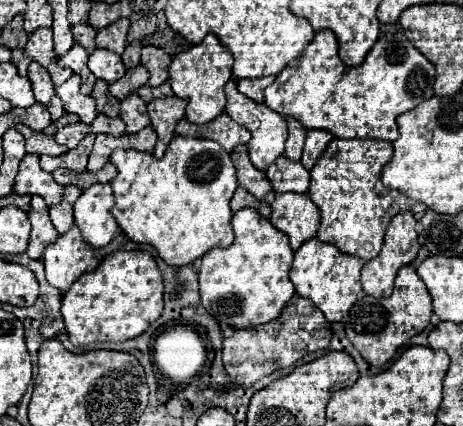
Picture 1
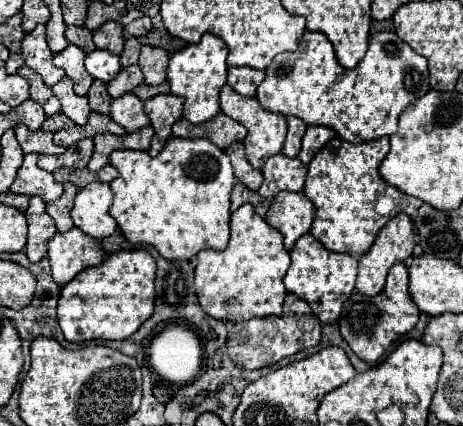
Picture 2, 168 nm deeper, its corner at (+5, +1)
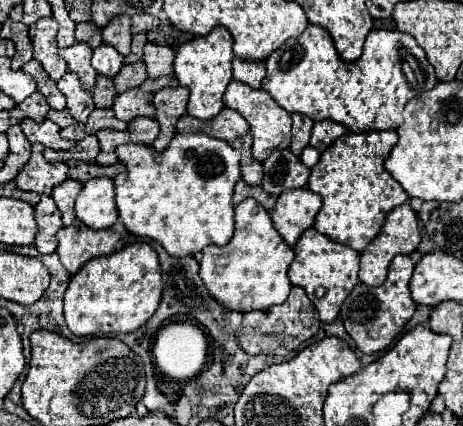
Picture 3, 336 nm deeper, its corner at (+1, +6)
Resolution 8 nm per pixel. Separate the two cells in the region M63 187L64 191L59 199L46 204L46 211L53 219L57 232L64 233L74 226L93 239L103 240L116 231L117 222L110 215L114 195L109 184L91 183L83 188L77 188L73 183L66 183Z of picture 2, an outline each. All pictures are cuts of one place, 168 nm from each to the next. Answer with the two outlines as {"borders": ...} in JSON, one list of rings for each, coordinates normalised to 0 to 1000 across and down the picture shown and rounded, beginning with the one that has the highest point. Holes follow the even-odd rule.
{"borders":[[[[158,430],[136,432],[138,448],[127,467],[99,479],[99,495],[114,514],[123,545],[138,547],[153,538],[160,526],[153,514],[151,495],[158,488],[162,462],[173,441]]],[[[197,430],[168,448],[151,505],[166,533],[201,561],[222,563],[255,535],[238,505],[246,458],[235,432]]]]}

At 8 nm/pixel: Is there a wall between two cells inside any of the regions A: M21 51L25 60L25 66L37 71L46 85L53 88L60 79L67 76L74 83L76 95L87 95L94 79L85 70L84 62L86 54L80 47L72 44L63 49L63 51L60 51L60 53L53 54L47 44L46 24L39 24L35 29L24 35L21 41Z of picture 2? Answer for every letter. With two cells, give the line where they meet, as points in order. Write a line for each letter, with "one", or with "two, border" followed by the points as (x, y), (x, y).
A: two, border (54, 54), (52, 62), (62, 68), (66, 75)

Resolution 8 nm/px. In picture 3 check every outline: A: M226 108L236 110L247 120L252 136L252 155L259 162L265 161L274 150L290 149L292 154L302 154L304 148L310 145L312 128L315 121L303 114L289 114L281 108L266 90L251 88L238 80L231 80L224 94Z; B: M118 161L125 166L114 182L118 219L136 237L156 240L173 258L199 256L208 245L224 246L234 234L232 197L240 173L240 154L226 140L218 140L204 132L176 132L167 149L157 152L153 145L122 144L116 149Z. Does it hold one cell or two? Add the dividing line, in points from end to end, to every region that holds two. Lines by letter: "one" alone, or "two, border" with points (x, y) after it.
A: two, border (292, 115), (291, 132), (290, 148)
B: one

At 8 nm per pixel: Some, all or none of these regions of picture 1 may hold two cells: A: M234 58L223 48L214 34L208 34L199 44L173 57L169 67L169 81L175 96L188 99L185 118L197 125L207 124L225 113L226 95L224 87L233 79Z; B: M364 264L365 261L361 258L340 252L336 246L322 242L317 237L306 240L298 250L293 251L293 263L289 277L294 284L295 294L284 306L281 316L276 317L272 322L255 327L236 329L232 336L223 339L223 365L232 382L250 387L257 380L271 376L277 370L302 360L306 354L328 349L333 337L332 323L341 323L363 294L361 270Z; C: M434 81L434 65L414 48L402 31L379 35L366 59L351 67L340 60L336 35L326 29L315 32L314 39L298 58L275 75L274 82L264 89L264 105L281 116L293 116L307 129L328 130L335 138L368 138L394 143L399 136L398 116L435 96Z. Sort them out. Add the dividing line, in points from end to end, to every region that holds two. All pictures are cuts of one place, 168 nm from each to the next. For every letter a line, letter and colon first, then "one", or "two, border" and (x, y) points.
A: one
B: two, border (295, 293), (297, 292), (309, 299), (330, 325)
C: one

